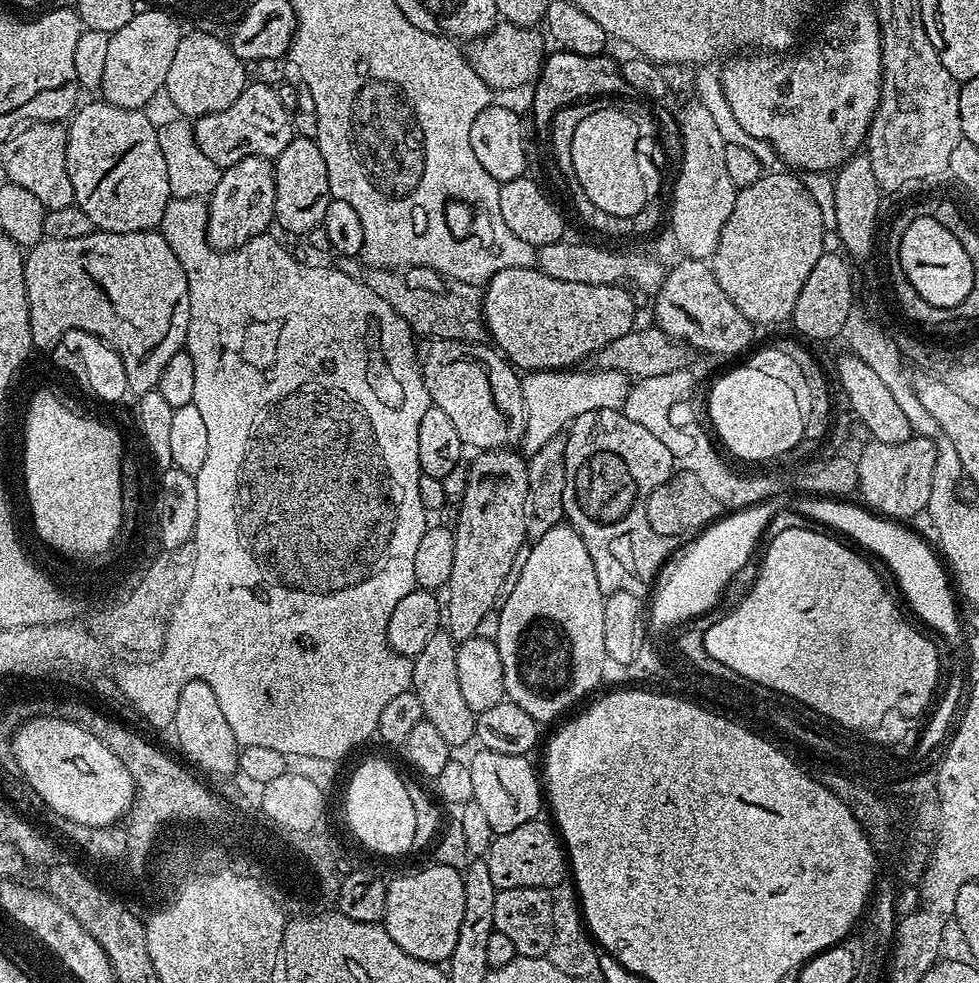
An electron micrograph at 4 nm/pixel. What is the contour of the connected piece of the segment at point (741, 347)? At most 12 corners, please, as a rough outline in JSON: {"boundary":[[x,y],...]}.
{"boundary":[[688,257],[655,295],[658,326],[697,353],[747,353],[754,326]]}

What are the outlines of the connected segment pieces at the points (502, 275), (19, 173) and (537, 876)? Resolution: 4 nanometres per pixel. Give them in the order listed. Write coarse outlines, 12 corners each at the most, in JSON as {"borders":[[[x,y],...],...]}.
{"borders":[[[536,266],[483,289],[487,335],[517,369],[567,369],[632,331],[615,284]],[[32,122],[3,141],[4,172],[45,210],[74,204],[68,133]],[[544,818],[496,836],[486,857],[501,888],[566,880],[566,849]]]}

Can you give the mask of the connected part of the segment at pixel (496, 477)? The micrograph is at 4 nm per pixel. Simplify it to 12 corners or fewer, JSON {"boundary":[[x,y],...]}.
{"boundary":[[480,450],[458,508],[446,630],[475,636],[526,544],[528,461]]}

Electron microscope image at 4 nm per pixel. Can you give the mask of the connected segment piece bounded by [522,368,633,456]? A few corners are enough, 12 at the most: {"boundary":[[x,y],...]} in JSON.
{"boundary":[[601,368],[525,399],[522,448],[538,454],[590,410],[625,407],[633,384]]}

